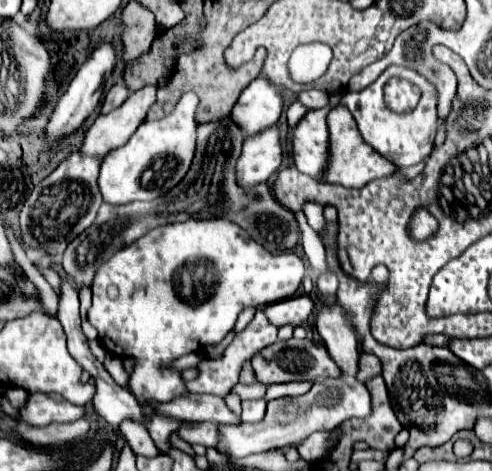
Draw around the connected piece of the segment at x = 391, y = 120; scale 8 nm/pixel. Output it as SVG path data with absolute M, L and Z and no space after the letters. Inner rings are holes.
M392 65L366 89L362 89L362 91L346 91L342 95L342 99L340 99L340 103L344 107L348 107L348 111L356 119L362 139L368 145L372 145L384 159L392 161L396 167L402 169L402 167L410 167L410 165L416 165L416 163L422 163L422 161L428 159L428 155L432 153L432 147L434 147L434 137L436 137L440 121L438 121L438 115L436 115L436 89L424 77L420 77L420 91L424 91L424 93L422 93L420 103L416 105L416 109L412 113L406 113L406 115L398 115L398 113L390 111L384 105L382 87L392 77L400 77L400 79L408 79L408 81L412 79L412 83L414 81L418 83L416 71Z

